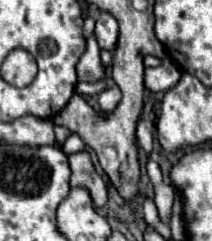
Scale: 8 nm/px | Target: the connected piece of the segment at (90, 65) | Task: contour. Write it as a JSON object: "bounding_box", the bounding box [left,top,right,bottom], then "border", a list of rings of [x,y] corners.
{"bounding_box":[77,36,103,82],"border":[[[91,36],[87,40],[87,52],[81,56],[79,64],[77,64],[77,72],[81,76],[81,80],[87,82],[95,82],[99,78],[103,78],[103,70],[99,64],[99,46],[95,36]]]}

